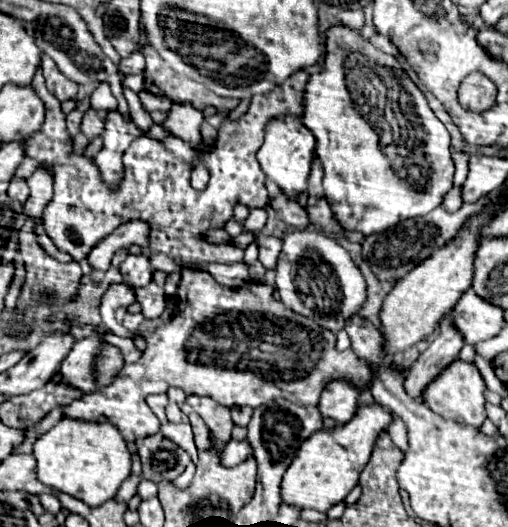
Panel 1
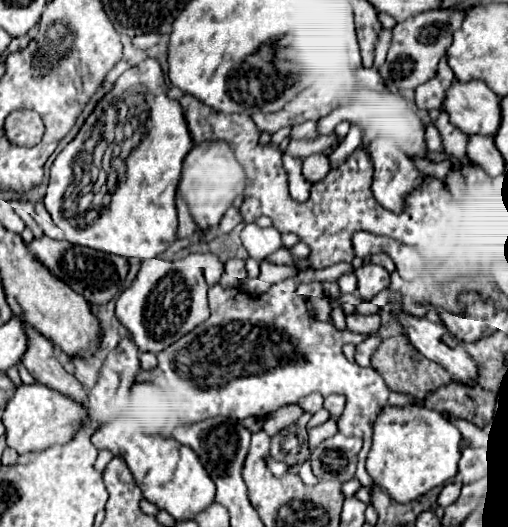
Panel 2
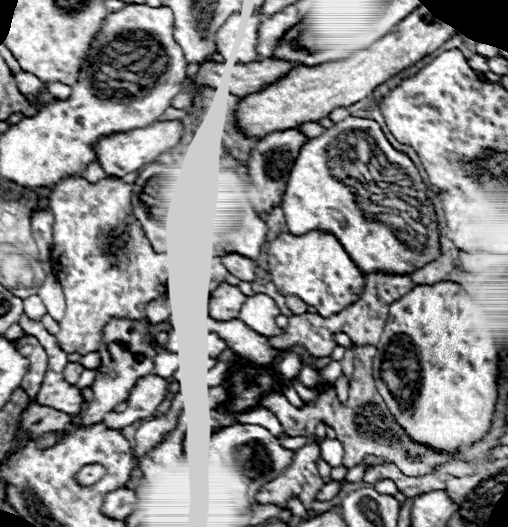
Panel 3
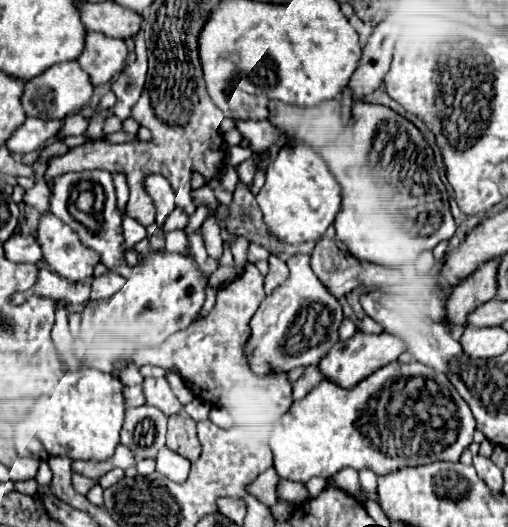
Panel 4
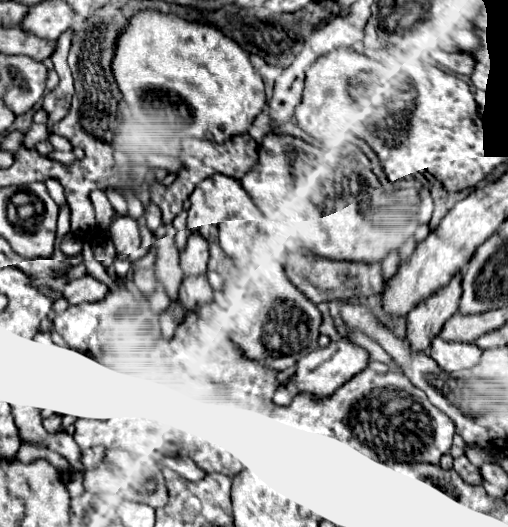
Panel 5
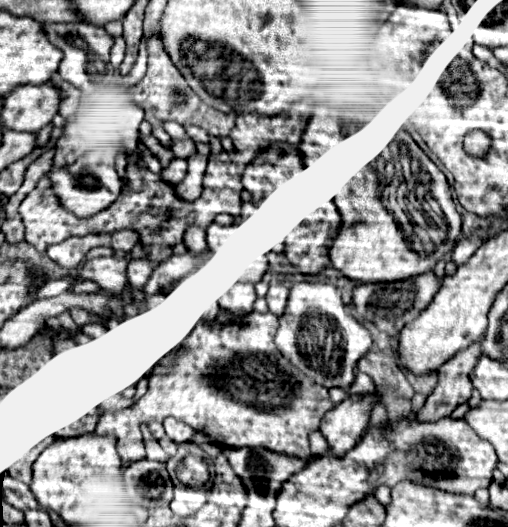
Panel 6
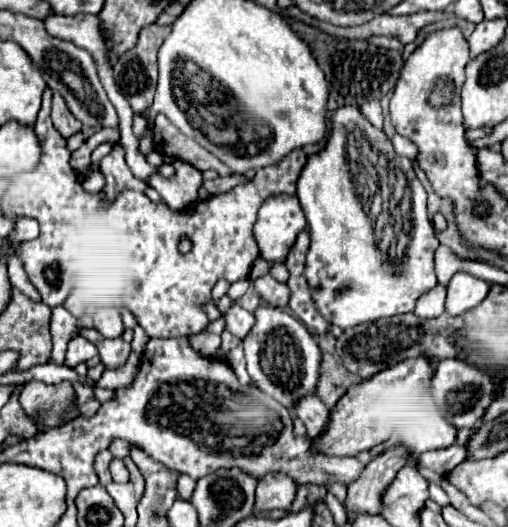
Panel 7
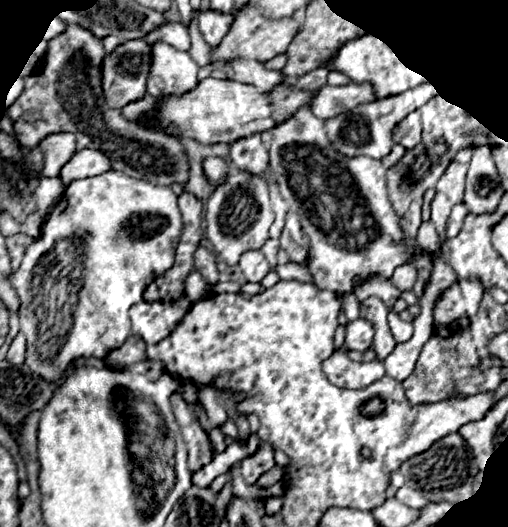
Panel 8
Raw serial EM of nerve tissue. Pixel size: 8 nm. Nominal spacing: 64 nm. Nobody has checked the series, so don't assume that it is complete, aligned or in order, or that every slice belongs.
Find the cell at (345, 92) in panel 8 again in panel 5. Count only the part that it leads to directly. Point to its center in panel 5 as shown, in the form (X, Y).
(325, 370)

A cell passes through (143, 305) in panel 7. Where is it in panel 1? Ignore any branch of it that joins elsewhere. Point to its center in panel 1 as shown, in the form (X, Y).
(84, 212)

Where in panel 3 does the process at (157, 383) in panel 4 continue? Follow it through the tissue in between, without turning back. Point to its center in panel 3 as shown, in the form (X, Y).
(33, 307)

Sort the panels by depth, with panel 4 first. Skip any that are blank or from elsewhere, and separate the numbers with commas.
4, 5, 3, 6, 2, 1, 7, 8

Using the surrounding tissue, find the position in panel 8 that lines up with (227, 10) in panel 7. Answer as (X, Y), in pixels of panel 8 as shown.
(81, 518)

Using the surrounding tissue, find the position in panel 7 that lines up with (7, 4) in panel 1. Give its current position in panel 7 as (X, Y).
(27, 38)

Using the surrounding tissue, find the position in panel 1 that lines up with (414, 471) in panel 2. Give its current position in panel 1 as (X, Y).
(86, 475)

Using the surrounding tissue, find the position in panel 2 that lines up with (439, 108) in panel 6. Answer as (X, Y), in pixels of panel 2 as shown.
(66, 90)

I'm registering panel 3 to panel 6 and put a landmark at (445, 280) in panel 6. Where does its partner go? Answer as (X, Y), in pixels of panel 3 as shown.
(320, 120)

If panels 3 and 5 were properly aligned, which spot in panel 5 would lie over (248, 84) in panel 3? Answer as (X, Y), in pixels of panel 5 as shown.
(414, 329)

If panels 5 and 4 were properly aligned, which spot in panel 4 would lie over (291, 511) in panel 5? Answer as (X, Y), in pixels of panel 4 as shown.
(334, 447)

